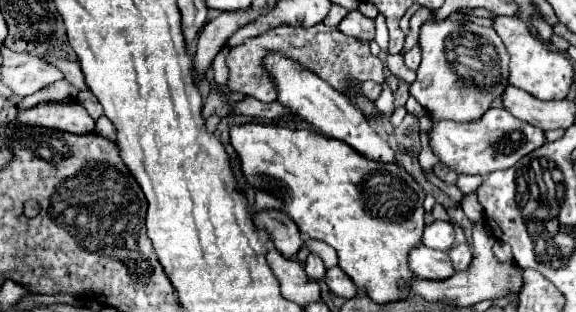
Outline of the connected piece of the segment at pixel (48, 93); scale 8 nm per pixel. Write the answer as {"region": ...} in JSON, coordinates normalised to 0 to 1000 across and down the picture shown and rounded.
{"region":[[[106,256],[106,263],[95,263],[95,269],[89,269],[89,276],[82,276],[82,282],[75,282],[75,288],[68,288],[68,295],[61,295],[61,301],[54,301],[54,308],[47,308],[43,321],[35,330],[31,346],[31,362],[40,359],[50,346],[57,346],[57,340],[64,340],[64,333],[71,333],[71,327],[82,327],[82,321],[130,321],[134,314],[134,282],[127,276],[127,269],[120,269],[116,256]]]}

